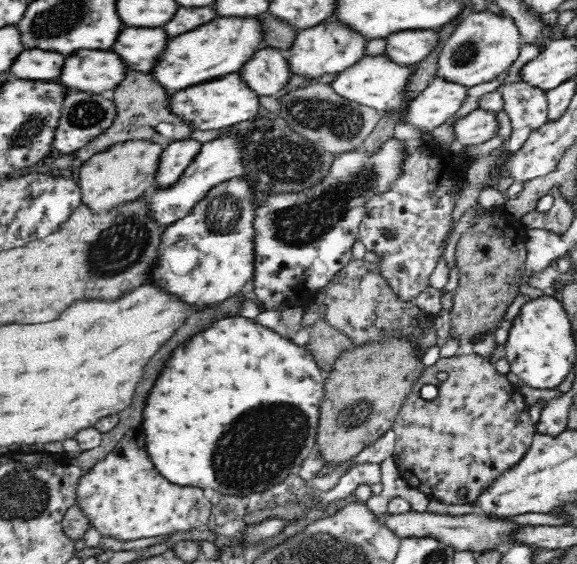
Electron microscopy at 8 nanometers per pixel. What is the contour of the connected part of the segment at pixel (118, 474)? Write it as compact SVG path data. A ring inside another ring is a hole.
M143 427L129 429L104 459L83 475L77 489L77 502L89 516L90 525L101 535L123 540L205 528L212 509L203 489L175 485L155 469L147 453Z

